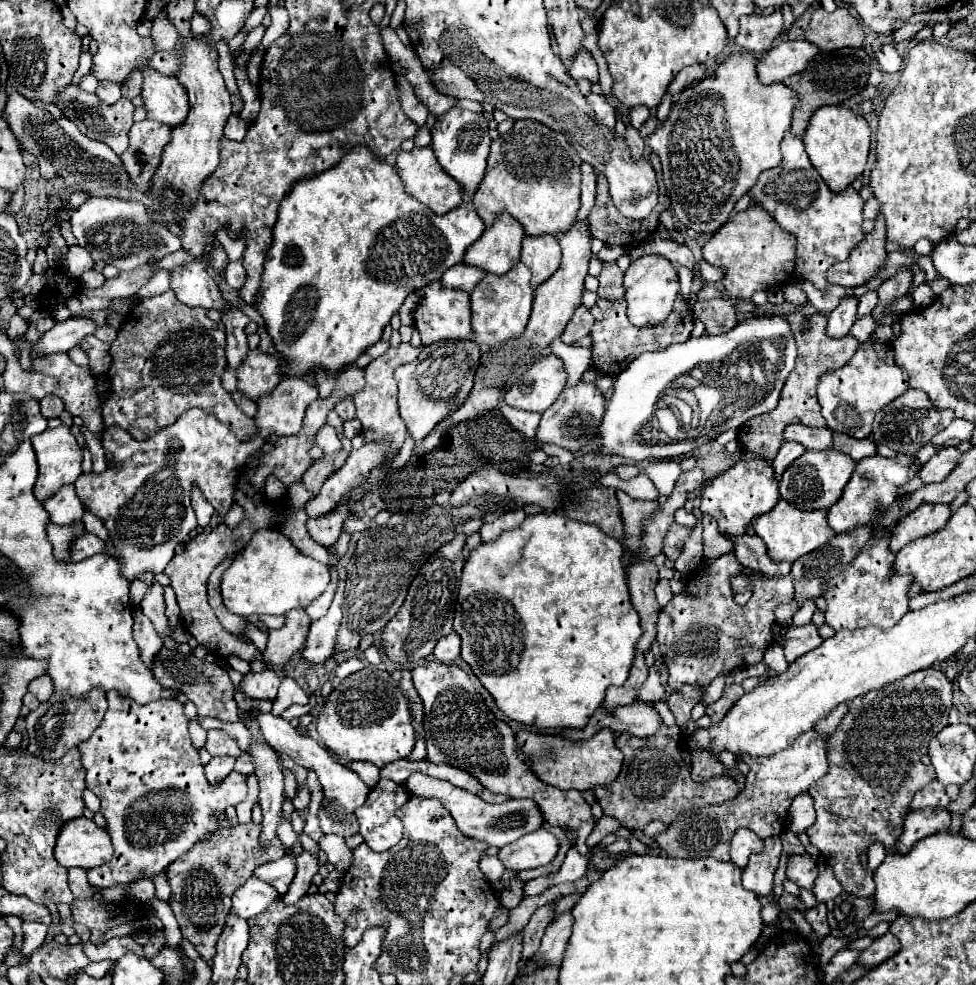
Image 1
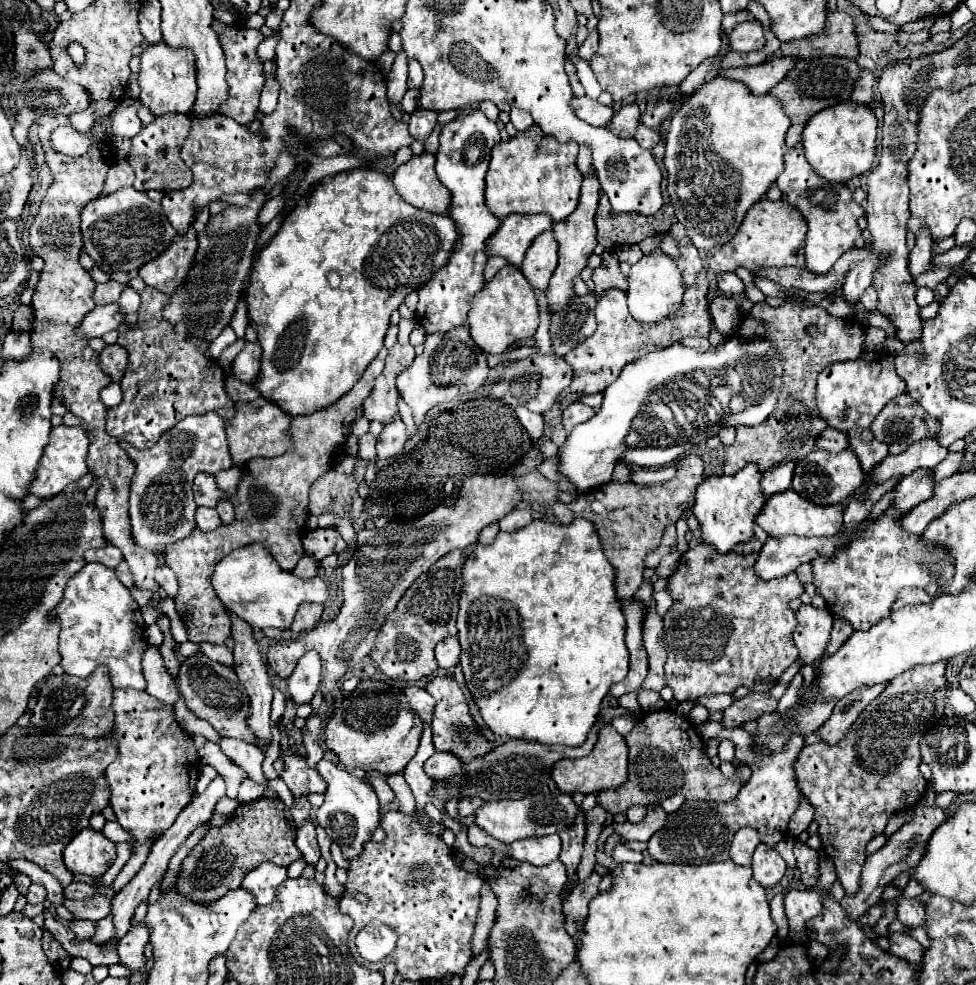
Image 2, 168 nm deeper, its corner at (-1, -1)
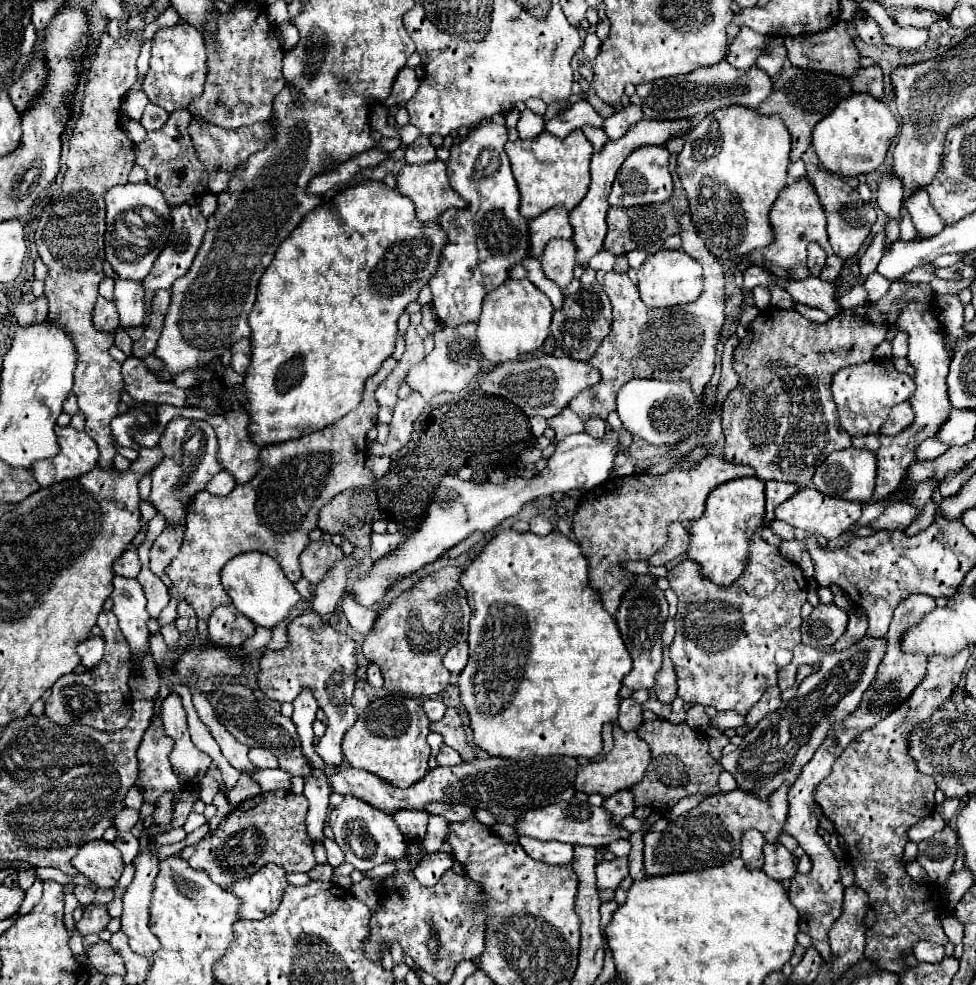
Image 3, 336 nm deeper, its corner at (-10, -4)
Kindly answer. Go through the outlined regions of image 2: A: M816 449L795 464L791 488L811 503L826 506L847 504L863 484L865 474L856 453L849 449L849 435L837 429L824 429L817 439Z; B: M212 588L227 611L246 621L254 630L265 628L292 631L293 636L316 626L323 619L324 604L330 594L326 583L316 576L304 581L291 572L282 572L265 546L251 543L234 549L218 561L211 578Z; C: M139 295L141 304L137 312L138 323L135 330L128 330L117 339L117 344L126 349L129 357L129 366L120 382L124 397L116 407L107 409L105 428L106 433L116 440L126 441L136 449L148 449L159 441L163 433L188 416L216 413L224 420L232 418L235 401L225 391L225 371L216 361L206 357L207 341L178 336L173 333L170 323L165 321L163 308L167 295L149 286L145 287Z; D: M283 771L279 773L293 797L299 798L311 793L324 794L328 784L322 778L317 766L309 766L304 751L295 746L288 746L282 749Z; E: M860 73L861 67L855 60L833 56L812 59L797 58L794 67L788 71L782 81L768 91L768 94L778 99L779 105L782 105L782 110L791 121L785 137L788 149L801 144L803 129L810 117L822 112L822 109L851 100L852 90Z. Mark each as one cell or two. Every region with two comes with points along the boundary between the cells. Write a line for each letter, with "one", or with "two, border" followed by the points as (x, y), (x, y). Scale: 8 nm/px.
A: two, border (817, 448), (834, 453), (848, 448)
B: two, border (322, 604), (303, 602), (297, 608), (289, 626), (290, 628)
C: one
D: one
E: one

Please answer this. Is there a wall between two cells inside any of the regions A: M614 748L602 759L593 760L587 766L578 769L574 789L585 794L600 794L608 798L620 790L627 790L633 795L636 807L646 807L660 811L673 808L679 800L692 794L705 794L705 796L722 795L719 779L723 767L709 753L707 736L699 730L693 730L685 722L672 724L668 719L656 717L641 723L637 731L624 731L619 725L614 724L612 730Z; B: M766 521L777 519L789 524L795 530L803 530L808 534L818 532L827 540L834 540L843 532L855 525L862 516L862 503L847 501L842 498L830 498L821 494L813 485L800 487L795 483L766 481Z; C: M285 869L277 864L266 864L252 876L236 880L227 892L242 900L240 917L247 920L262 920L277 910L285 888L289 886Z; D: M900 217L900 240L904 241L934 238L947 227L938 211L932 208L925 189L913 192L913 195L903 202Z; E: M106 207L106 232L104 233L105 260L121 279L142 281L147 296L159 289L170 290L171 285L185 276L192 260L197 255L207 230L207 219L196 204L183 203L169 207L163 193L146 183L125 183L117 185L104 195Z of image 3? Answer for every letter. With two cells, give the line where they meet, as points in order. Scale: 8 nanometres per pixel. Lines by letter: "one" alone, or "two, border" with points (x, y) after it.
A: two, border (637, 731), (636, 733), (647, 744), (650, 750), (650, 757), (640, 780), (628, 788)
B: two, border (800, 488), (773, 511), (774, 518)
C: one
D: two, border (903, 208), (907, 210), (919, 237)
E: two, border (172, 207), (170, 212), (171, 229), (169, 239), (145, 277), (141, 280)

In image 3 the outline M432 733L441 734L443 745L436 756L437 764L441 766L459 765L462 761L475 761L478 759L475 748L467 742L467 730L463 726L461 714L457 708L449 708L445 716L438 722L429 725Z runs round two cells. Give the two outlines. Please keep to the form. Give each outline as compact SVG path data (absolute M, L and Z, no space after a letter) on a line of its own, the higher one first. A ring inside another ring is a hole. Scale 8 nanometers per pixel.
M457 708L447 709L445 716L438 722L431 722L429 728L432 733L441 734L446 746L458 750L462 761L468 762L478 759L475 748L467 742L467 730L463 726L463 720L461 720L461 714Z
M445 743L440 747L440 752L436 756L437 764L441 766L459 765L462 762L462 756L458 750L446 746Z

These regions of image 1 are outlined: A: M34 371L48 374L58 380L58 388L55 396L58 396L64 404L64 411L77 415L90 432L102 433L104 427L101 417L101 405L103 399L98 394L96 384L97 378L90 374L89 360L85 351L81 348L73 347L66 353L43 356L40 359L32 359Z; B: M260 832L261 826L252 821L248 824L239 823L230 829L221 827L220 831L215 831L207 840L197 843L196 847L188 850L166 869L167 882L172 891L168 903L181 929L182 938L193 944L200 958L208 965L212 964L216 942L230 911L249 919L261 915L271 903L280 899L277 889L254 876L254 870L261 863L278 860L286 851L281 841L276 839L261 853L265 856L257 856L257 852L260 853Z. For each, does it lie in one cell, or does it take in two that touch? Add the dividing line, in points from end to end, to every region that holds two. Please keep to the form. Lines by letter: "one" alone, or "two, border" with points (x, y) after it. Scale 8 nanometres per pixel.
A: two, border (66, 352), (79, 366), (85, 367), (88, 370)
B: two, border (253, 875), (232, 894), (232, 910)

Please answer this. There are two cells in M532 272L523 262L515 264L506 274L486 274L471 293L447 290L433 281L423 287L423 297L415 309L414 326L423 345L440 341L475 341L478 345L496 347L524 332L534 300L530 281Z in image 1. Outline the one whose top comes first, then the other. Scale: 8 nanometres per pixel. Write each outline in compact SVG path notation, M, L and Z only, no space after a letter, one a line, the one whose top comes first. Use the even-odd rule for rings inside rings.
M520 261L506 274L501 276L486 274L475 285L470 293L470 310L471 326L476 344L496 347L524 332L534 300L534 291L530 285L531 278L532 272Z
M433 281L423 287L423 297L415 309L414 326L423 345L440 341L474 341L471 326L470 293L461 290L447 290L441 283Z

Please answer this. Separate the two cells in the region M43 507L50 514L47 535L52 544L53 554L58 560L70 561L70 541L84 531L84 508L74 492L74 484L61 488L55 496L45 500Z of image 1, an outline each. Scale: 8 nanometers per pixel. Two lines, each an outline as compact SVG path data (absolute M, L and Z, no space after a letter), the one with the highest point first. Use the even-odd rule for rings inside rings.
M74 484L61 488L55 496L45 500L43 507L50 514L50 521L59 526L81 522L84 515L84 508L74 492Z
M53 521L47 526L47 535L52 544L53 554L58 560L70 561L69 545L74 537L79 536L84 531L83 522L77 522L69 526L59 526Z

